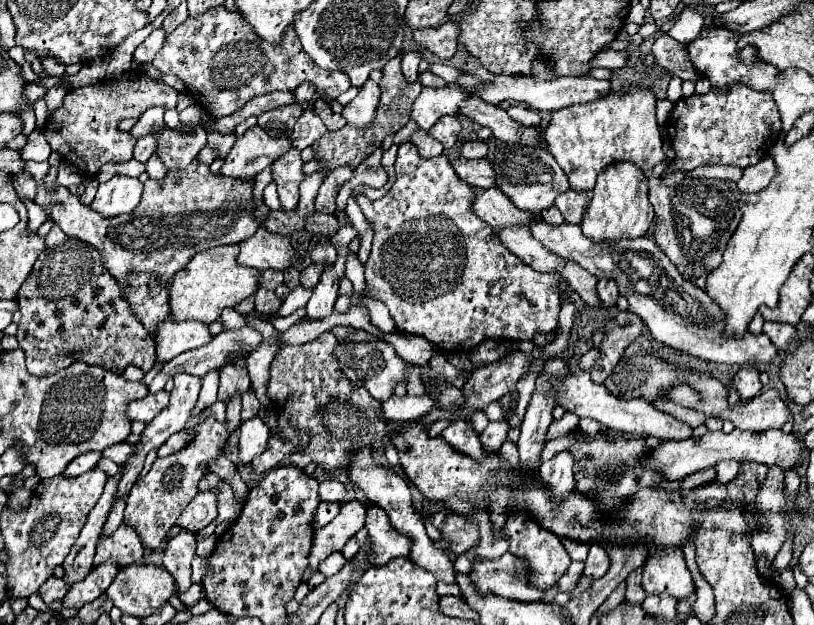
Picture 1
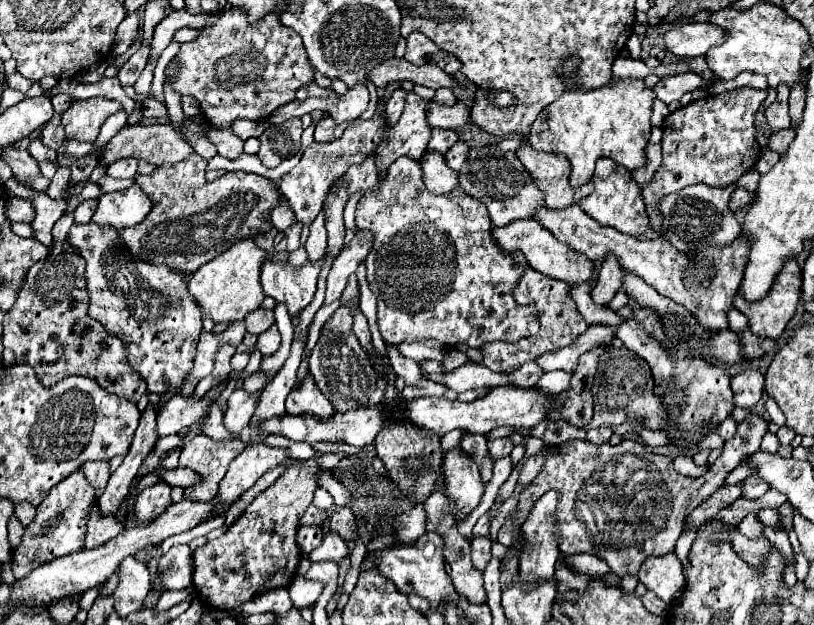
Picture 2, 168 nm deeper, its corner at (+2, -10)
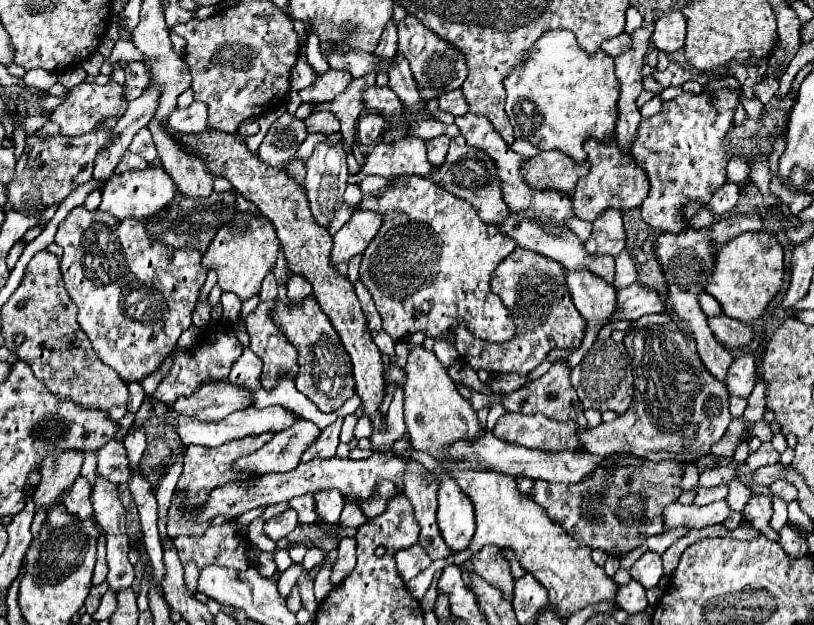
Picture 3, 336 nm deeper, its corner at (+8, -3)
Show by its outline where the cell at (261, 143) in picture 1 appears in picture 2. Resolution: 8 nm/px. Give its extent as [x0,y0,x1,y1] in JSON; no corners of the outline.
[206,123,244,161]

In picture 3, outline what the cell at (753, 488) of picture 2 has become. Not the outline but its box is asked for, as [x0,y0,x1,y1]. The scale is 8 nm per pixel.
[768,480,796,502]

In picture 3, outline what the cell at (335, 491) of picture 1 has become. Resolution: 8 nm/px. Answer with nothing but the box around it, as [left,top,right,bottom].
[264,510,298,542]

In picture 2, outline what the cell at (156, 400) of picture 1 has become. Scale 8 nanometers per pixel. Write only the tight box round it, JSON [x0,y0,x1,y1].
[156,395,214,437]

